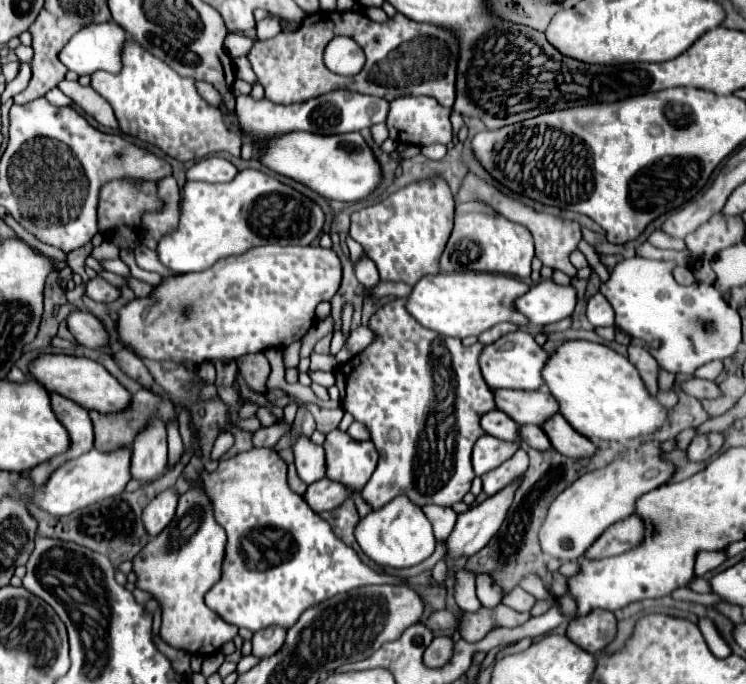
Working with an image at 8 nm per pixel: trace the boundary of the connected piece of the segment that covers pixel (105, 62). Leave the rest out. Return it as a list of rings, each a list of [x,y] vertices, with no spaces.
[[[103,22],[103,24],[91,24],[81,28],[61,50],[59,60],[73,72],[77,72],[79,76],[83,74],[93,74],[97,70],[107,70],[111,74],[119,74],[121,72],[121,50],[127,42],[127,32],[115,24],[115,22]]]

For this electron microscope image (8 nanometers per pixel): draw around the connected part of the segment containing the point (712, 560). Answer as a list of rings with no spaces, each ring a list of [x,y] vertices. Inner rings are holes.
[[[717,550],[717,552],[699,552],[697,556],[697,562],[695,562],[695,574],[697,576],[703,576],[705,572],[717,568],[723,560],[727,558],[727,552],[725,550]]]

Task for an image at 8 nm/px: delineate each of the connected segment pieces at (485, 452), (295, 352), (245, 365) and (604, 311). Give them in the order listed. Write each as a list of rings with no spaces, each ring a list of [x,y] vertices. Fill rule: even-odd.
[[[483,434],[473,448],[473,468],[475,474],[481,476],[485,472],[489,472],[491,468],[503,464],[505,460],[509,460],[509,456],[515,454],[515,450],[519,448],[519,442],[511,444],[507,440],[495,440],[495,436],[487,436]]]
[[[293,342],[291,346],[283,348],[283,364],[285,364],[285,368],[297,368],[297,364],[299,364],[299,348],[301,348],[299,342]]]
[[[261,352],[255,354],[245,354],[237,360],[237,368],[245,380],[245,384],[259,394],[267,392],[267,378],[271,372],[271,366],[267,362],[267,358]]]
[[[601,292],[589,298],[587,318],[593,326],[615,326],[615,312]]]

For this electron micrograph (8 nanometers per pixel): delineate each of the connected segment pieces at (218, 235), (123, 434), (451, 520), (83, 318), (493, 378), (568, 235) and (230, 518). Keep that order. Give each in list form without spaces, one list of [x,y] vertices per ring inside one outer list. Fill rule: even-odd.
[[[241,170],[227,184],[187,182],[183,186],[183,210],[179,226],[173,234],[165,236],[157,254],[161,262],[177,272],[199,272],[213,266],[217,260],[243,254],[261,244],[299,244],[309,246],[323,230],[325,212],[317,202],[303,196],[295,188],[281,184],[277,178],[259,170]]]
[[[145,388],[137,390],[135,394],[131,394],[131,408],[127,408],[127,412],[101,414],[101,412],[95,412],[95,410],[89,410],[89,416],[91,416],[91,422],[93,422],[93,430],[95,430],[95,448],[101,450],[101,452],[111,452],[111,450],[119,448],[119,446],[131,446],[135,434],[147,426],[147,420],[153,414],[161,416],[165,422],[169,422],[169,420],[175,418],[177,412],[175,412],[175,406],[169,400],[155,396],[153,392],[149,392]]]
[[[427,504],[421,510],[427,516],[427,520],[431,522],[435,538],[439,542],[449,538],[449,534],[453,532],[453,526],[457,522],[457,514],[451,508],[443,508],[443,506],[435,506],[435,504]]]
[[[75,310],[73,314],[67,316],[67,324],[79,344],[89,346],[93,350],[101,350],[109,346],[109,334],[101,324],[101,320],[97,320],[93,314]]]
[[[515,330],[511,334],[501,336],[499,340],[485,344],[479,354],[479,368],[483,372],[483,380],[487,380],[489,388],[513,388],[513,390],[541,390],[543,378],[541,368],[549,354],[533,340],[527,330]]]
[[[467,172],[467,174],[465,174],[465,178],[463,178],[463,182],[461,182],[461,188],[459,188],[459,192],[455,194],[455,200],[457,200],[457,204],[459,204],[459,202],[467,202],[467,200],[483,200],[483,202],[491,204],[493,210],[499,212],[501,216],[505,216],[507,220],[527,226],[527,230],[531,232],[531,236],[533,236],[533,240],[535,240],[535,256],[537,256],[545,266],[549,266],[549,268],[553,268],[553,270],[561,270],[561,272],[565,272],[565,274],[571,276],[571,278],[577,274],[575,266],[569,262],[569,254],[577,248],[577,242],[581,240],[581,226],[579,226],[577,222],[573,222],[573,220],[563,220],[563,218],[553,216],[553,214],[547,214],[547,212],[537,212],[535,208],[531,208],[531,206],[527,206],[527,204],[523,204],[523,202],[519,202],[519,200],[515,200],[515,198],[509,198],[509,196],[501,194],[497,188],[493,188],[491,184],[487,184],[485,180],[481,180],[481,178],[479,178],[477,174],[473,174],[473,172]]]
[[[251,448],[237,454],[235,458],[219,460],[219,468],[211,474],[203,469],[200,472],[201,478],[205,482],[207,496],[211,496],[215,522],[227,532],[221,580],[205,596],[205,604],[219,612],[225,622],[239,628],[249,628],[251,632],[277,624],[281,624],[283,628],[291,628],[309,606],[315,606],[335,594],[365,584],[401,582],[395,576],[373,572],[349,546],[335,538],[331,526],[319,514],[315,514],[299,494],[291,492],[291,488],[287,486],[287,464],[271,448]]]

